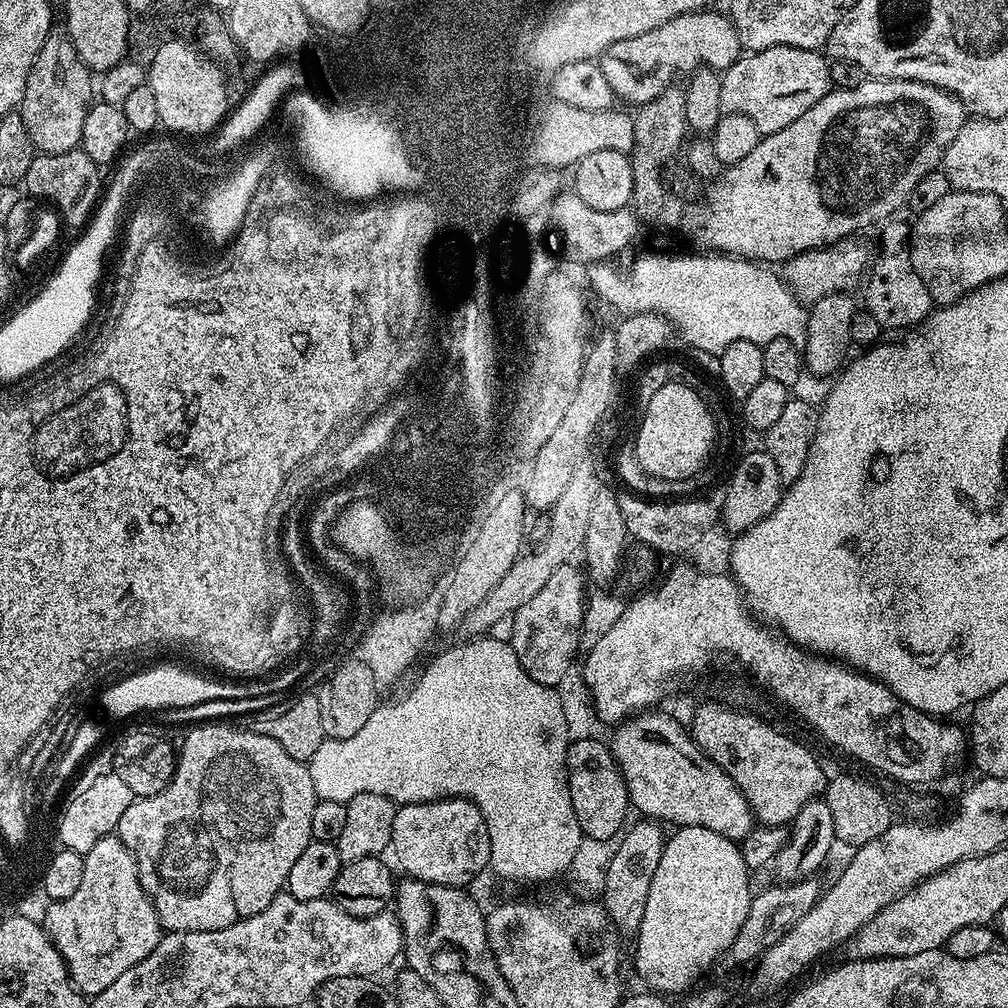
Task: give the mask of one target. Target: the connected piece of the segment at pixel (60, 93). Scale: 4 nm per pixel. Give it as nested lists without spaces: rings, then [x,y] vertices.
[[[49,35],[38,58],[34,58],[18,111],[37,150],[62,154],[73,151],[82,138],[82,122],[86,122],[88,109],[94,103],[94,76],[82,62],[71,40],[56,35]]]

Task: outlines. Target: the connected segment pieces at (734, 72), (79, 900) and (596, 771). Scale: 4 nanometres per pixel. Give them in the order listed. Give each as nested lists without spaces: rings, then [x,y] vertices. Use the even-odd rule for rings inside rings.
[[[774,46],[761,52],[748,52],[741,55],[731,66],[723,69],[720,76],[720,107],[724,112],[737,112],[746,118],[761,134],[777,132],[790,122],[802,118],[810,106],[818,103],[822,97],[833,91],[830,78],[830,64],[819,51],[811,48],[795,48],[794,46]]]
[[[119,836],[102,837],[94,842],[88,853],[96,856],[96,864],[84,856],[82,880],[88,880],[88,884],[80,883],[78,891],[70,898],[51,901],[44,912],[42,927],[68,967],[72,983],[81,992],[92,994],[106,990],[106,986],[113,984],[121,974],[126,974],[126,970],[138,966],[138,962],[158,946],[162,929],[152,900],[142,886],[128,888],[128,884],[120,884],[120,888],[116,888],[116,884],[108,884],[108,880],[120,880],[120,876],[108,876],[108,872],[120,868],[120,864],[100,860],[100,856],[131,856]],[[88,868],[100,868],[100,876],[88,872]]]
[[[594,738],[571,741],[567,752],[567,772],[571,805],[574,806],[581,833],[592,839],[613,839],[621,831],[620,826],[626,816],[626,810],[629,809],[630,801],[628,788],[611,749]]]

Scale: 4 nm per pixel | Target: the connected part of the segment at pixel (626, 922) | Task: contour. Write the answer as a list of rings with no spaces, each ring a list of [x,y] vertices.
[[[640,818],[628,833],[625,831],[619,837],[621,840],[618,840],[613,857],[610,858],[609,869],[605,872],[602,907],[621,937],[635,937],[640,930],[644,903],[650,894],[650,882],[654,882],[654,870],[658,870],[658,862],[666,843],[666,832],[660,828],[663,827],[656,820]]]

